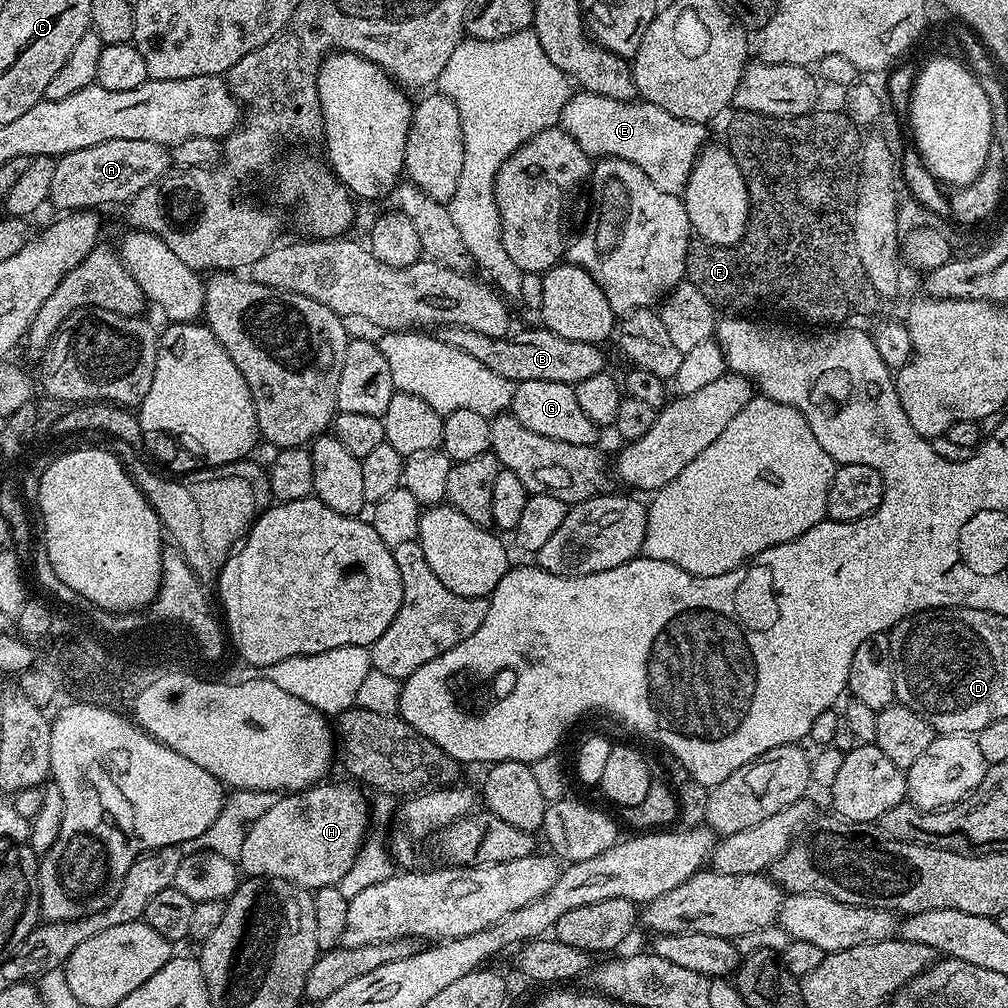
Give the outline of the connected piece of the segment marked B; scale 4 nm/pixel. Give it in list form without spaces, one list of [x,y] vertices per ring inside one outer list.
[[[455,326],[449,327],[447,332],[448,343],[470,354],[470,358],[478,358],[478,362],[494,370],[494,374],[502,374],[502,378],[513,382],[562,382],[575,386],[586,378],[594,378],[594,374],[603,372],[606,368],[603,352],[605,349],[601,345],[574,342],[543,326],[532,328],[529,332],[520,332],[517,336],[486,336]]]

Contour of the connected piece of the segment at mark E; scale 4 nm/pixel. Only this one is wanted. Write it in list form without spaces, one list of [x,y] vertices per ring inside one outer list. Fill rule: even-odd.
[[[583,90],[568,99],[558,124],[588,152],[589,157],[617,156],[626,162],[634,162],[658,190],[666,190],[666,194],[675,196],[683,193],[696,157],[709,139],[709,129],[705,125],[674,118],[674,114],[666,114],[666,110],[653,104],[615,100]]]

